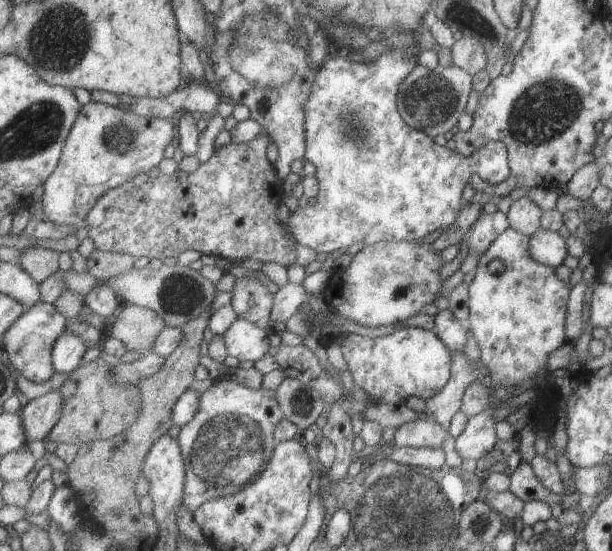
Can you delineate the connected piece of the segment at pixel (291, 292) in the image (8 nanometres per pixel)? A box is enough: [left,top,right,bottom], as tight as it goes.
[270,282,307,323]

